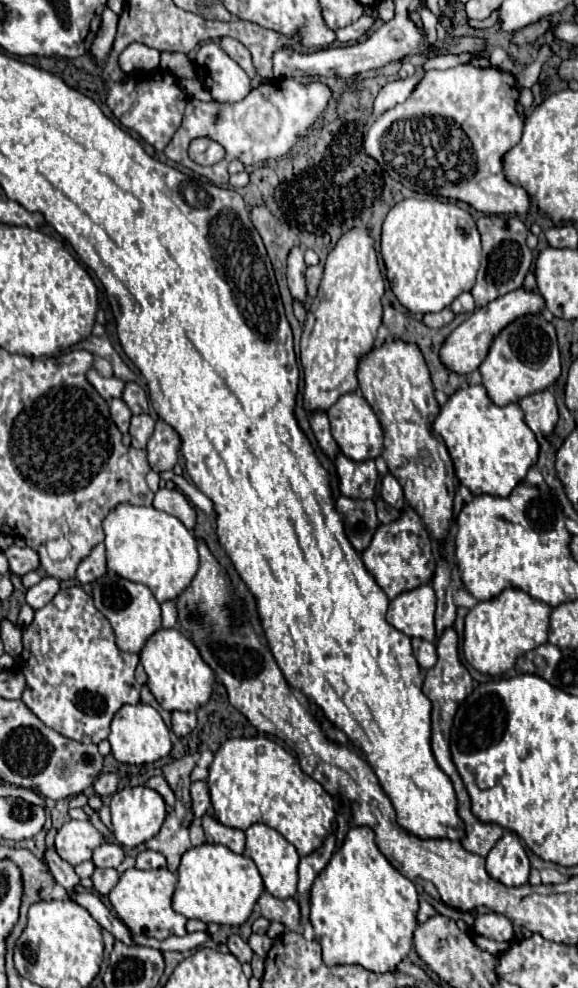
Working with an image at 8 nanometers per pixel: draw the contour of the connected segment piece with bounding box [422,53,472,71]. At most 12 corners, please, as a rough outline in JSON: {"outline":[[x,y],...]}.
{"outline":[[472,55],[436,56],[422,65],[430,69],[448,69],[470,63]]}

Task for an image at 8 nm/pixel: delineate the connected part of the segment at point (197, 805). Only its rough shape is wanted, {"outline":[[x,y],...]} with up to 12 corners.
{"outline":[[194,781],[194,817],[200,819],[210,809],[206,781]]}

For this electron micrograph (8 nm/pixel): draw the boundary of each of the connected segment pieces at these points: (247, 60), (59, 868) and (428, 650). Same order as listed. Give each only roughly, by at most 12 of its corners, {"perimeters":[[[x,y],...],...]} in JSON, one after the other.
{"perimeters":[[[222,37],[220,47],[252,79],[252,87],[266,83],[252,65],[250,51],[232,37]],[[54,849],[44,851],[50,873],[68,893],[80,881],[70,863]],[[412,639],[414,657],[420,669],[436,663],[436,645]]]}

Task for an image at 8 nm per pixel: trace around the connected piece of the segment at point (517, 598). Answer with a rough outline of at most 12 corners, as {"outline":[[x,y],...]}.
{"outline":[[504,589],[466,615],[464,657],[502,675],[548,641],[552,609]]}

